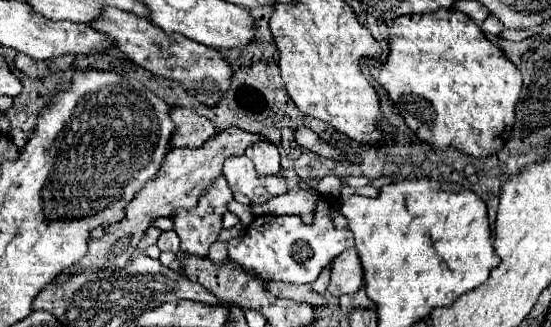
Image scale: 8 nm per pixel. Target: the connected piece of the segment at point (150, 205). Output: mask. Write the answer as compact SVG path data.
M227 128L223 132L217 132L213 138L209 138L201 148L195 148L195 150L193 148L171 148L167 152L167 158L163 160L159 174L151 182L147 182L147 186L143 186L143 190L135 194L135 198L127 204L125 216L119 222L105 226L103 238L89 240L87 256L83 256L83 260L79 260L69 270L63 270L57 276L57 282L63 282L63 278L69 278L71 274L75 274L75 270L81 270L81 268L99 268L99 270L123 268L135 254L137 242L145 236L145 230L149 228L151 220L155 220L157 216L169 216L177 208L193 208L199 202L201 192L211 184L211 180L215 180L221 174L223 160L227 156L243 154L247 146L259 140L261 140L259 134L251 134L239 128Z

